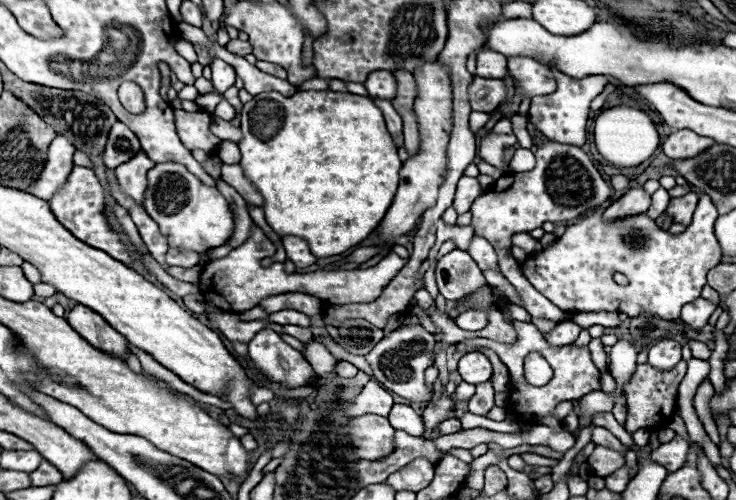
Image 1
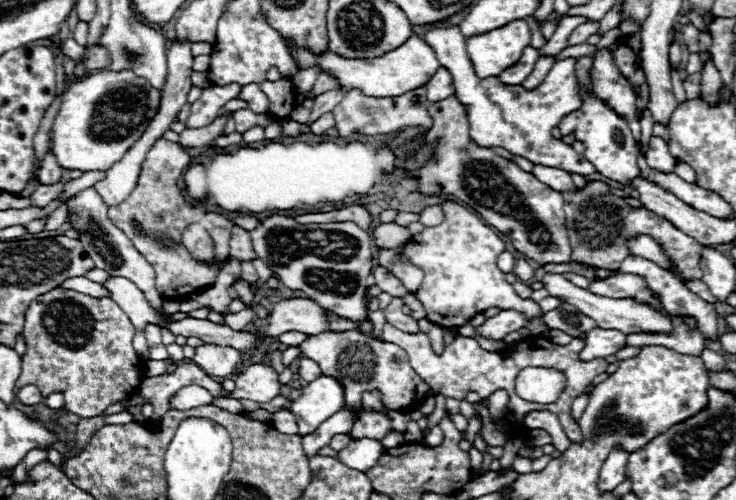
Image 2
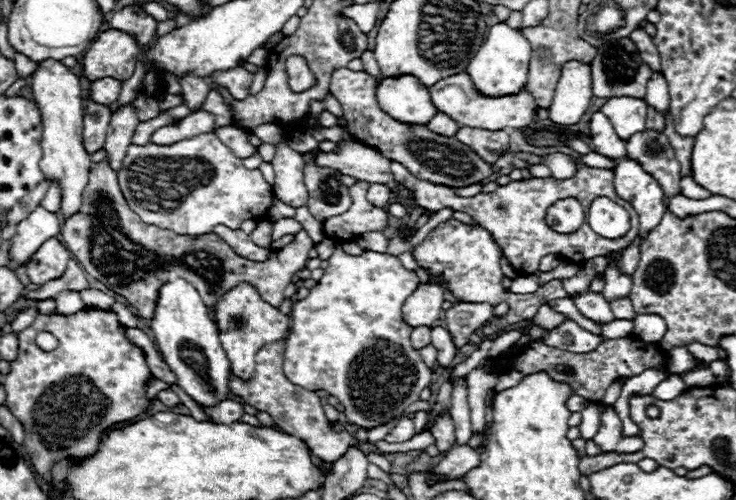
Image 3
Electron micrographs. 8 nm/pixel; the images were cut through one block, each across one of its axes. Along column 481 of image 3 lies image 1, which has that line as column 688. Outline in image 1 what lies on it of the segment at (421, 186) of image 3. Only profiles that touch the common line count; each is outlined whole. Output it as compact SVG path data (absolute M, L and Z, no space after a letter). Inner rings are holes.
M690 192L686 196L680 198L672 198L666 212L674 218L674 222L680 222L684 226L688 226L692 222L693 213L698 204L698 194Z

